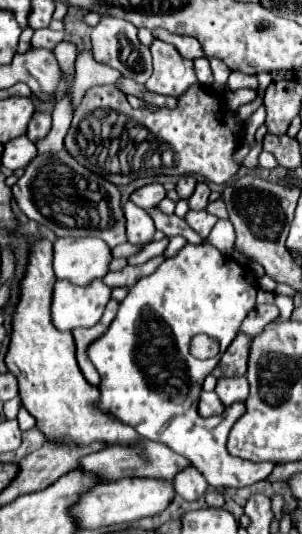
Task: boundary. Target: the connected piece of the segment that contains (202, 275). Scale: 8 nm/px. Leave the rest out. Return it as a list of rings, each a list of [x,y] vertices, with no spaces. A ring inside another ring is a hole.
[[[186,244],[174,258],[164,260],[158,270],[142,280],[136,286],[128,288],[126,298],[120,302],[118,314],[112,320],[110,328],[88,346],[88,358],[98,370],[100,382],[100,410],[114,414],[120,422],[130,424],[142,438],[166,444],[174,452],[186,456],[194,468],[206,478],[210,488],[242,488],[254,482],[264,480],[274,464],[260,462],[252,464],[248,460],[240,460],[228,454],[226,438],[234,422],[244,414],[245,403],[236,402],[227,407],[222,416],[202,418],[196,412],[196,400],[202,392],[204,378],[214,370],[218,364],[220,354],[230,346],[236,338],[242,320],[248,316],[250,310],[256,306],[256,292],[258,292],[258,276],[244,264],[236,262],[230,256],[220,254],[210,244],[192,246]],[[196,334],[208,334],[220,342],[220,354],[210,360],[198,360],[190,354],[190,340]]]

